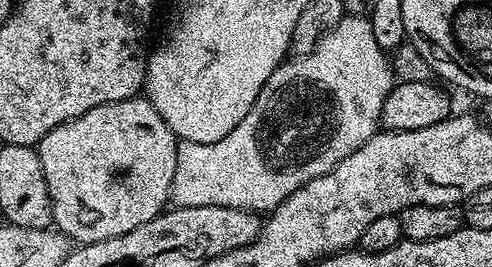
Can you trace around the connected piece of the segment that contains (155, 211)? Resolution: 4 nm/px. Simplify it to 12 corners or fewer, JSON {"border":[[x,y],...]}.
{"border":[[144,96],[38,143],[55,229],[87,244],[164,213],[176,135]]}

